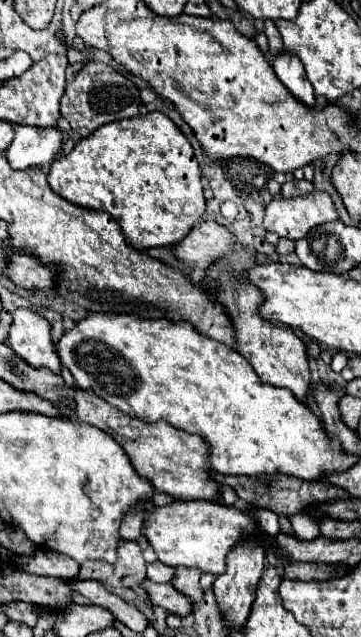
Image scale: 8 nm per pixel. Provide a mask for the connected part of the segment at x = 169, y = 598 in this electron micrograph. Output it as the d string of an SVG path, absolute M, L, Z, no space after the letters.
M144 580L142 586L148 590L152 604L164 608L166 612L176 616L188 616L192 612L192 600L178 592L172 584L156 584L152 580Z

